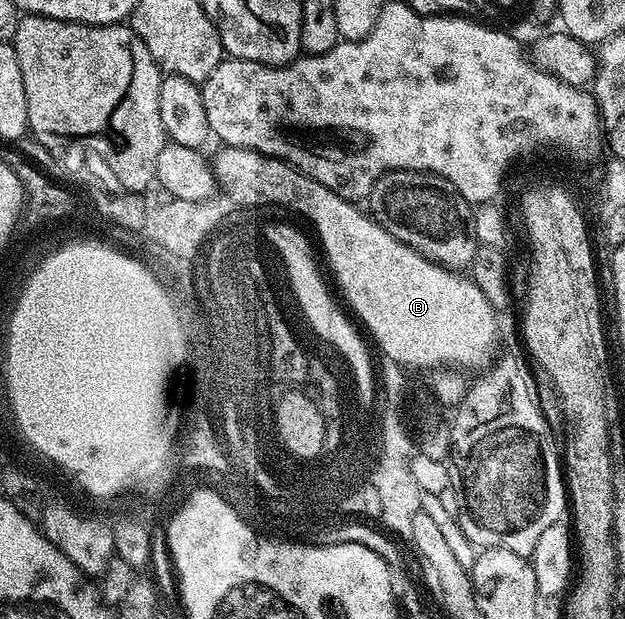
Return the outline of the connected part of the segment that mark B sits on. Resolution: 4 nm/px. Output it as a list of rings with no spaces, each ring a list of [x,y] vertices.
[[[251,148],[219,149],[214,160],[214,180],[232,195],[231,202],[245,209],[259,209],[262,204],[289,204],[300,216],[305,216],[316,227],[320,244],[328,255],[328,264],[335,283],[348,299],[347,307],[356,311],[355,319],[368,327],[367,335],[376,339],[376,344],[391,359],[391,363],[406,363],[412,370],[432,368],[435,364],[476,364],[492,348],[496,336],[497,313],[486,302],[482,290],[467,275],[449,270],[418,254],[409,244],[398,242],[367,211],[359,212],[351,200],[344,200],[334,190],[322,186],[305,172],[299,172],[291,164],[274,156],[263,156]]]

